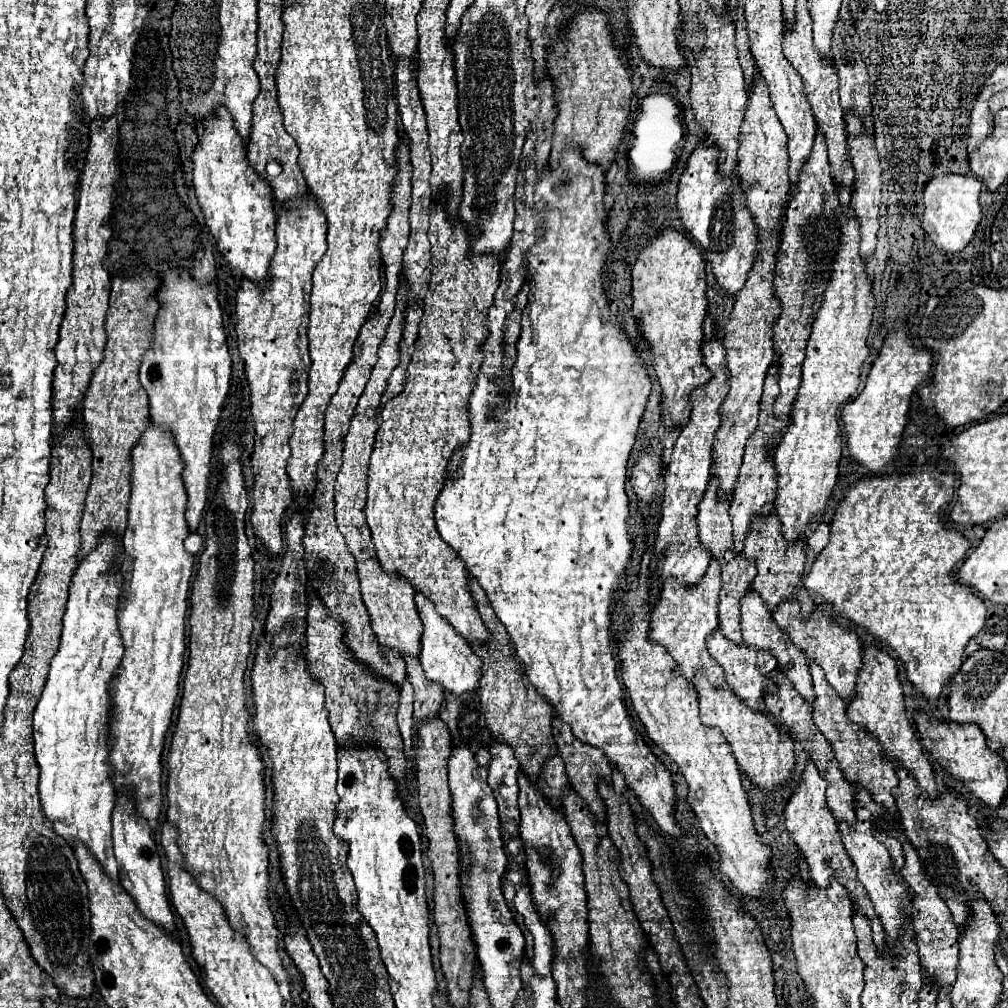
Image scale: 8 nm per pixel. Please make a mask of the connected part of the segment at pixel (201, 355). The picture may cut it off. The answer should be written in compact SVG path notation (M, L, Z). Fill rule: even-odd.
M190 272L186 274L166 274L160 296L160 312L154 324L154 348L146 352L140 366L140 382L148 392L150 400L150 416L152 424L170 432L174 444L184 462L184 488L188 494L186 506L186 522L190 532L198 530L198 522L202 518L206 500L208 500L208 480L212 472L212 448L214 434L220 422L220 414L224 408L224 400L230 388L230 354L226 344L226 334L222 328L222 314L218 304L218 288L216 286L200 286Z

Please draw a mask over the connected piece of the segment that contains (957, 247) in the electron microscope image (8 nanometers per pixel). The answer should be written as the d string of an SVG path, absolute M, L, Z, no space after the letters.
M944 174L944 176L934 176L928 180L924 188L922 228L926 230L928 238L936 244L936 248L944 252L960 252L972 240L974 230L982 218L982 210L978 204L980 190L982 190L982 184L974 176Z

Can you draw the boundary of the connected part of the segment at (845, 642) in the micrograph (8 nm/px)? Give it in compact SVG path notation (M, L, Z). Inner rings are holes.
M786 602L786 606L782 606L782 610L778 610L778 614L774 614L774 622L778 624L780 632L786 634L788 640L806 654L806 658L810 662L816 662L824 670L826 680L848 706L854 700L856 678L862 668L862 650L860 650L856 632L838 626L820 608L814 608L812 616L806 622L802 622L802 618L798 618L798 606L794 606L794 602Z

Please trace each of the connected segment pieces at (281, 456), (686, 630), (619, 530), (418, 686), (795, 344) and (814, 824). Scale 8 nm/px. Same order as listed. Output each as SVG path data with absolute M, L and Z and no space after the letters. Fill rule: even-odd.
M314 196L302 198L292 204L292 208L286 212L282 210L276 222L276 240L278 248L272 258L272 286L270 290L260 290L252 282L242 282L242 288L236 296L236 334L238 334L238 350L246 364L246 378L250 384L250 402L252 402L252 416L254 416L254 452L250 458L252 470L254 470L254 508L252 508L252 528L254 534L260 538L262 546L270 556L278 554L282 550L282 516L286 508L292 504L292 492L290 492L290 480L286 474L286 462L290 458L290 430L292 420L302 406L306 392L308 392L308 370L310 370L310 356L308 356L308 338L306 338L306 326L308 326L308 312L310 312L310 292L312 292L312 272L316 264L326 254L326 218L318 210Z
M710 562L706 576L696 586L682 586L674 580L666 580L666 586L662 588L660 600L650 614L650 642L662 644L668 654L674 658L676 674L682 676L686 682L692 682L696 674L706 676L706 680L718 688L724 690L724 674L722 668L710 660L710 654L706 650L706 638L718 628L718 592L720 592L720 564Z
M568 146L562 152L560 158L560 170L558 172L544 172L540 178L536 176L536 166L534 162L524 162L520 172L518 172L518 182L516 182L516 220L514 220L514 234L510 242L510 258L502 264L500 270L500 286L494 298L494 304L488 308L486 316L486 328L488 328L488 338L484 344L484 362L476 380L476 388L470 396L470 422L472 422L472 436L470 442L456 452L452 458L452 466L448 468L452 472L452 478L446 482L444 490L438 496L436 502L436 528L442 536L442 540L458 554L458 558L466 564L470 576L482 586L486 592L498 620L506 626L514 646L516 654L526 666L526 676L530 684L536 688L540 696L544 696L556 710L558 718L566 724L572 726L572 732L578 740L604 750L608 762L618 768L624 778L628 788L636 794L640 804L652 814L656 824L664 830L670 832L672 838L682 838L682 828L678 826L674 818L674 782L672 774L664 768L664 764L652 754L652 750L646 746L642 736L632 728L626 702L624 702L624 690L616 674L616 658L614 658L614 632L612 632L612 606L614 606L614 596L620 592L626 584L626 572L632 562L632 550L634 550L634 534L628 530L628 520L630 520L630 500L624 492L626 484L626 466L628 466L628 456L630 450L636 442L636 432L646 408L646 400L650 394L650 378L648 372L642 364L642 360L636 356L634 346L630 338L614 324L610 324L610 308L604 296L602 288L602 266L606 262L606 252L610 248L608 236L606 236L606 208L604 208L604 192L606 192L606 176L600 166L584 162L580 158L580 150L574 146ZM522 284L530 284L530 294L528 294L528 304L522 314L522 332L516 344L518 356L512 368L512 388L508 400L498 400L498 386L502 384L502 332L504 332L504 320L512 312L512 296L518 294Z
M404 658L408 668L408 680L414 686L414 722L432 720L438 716L440 704L444 700L444 692L440 686L430 686L426 676L422 674L422 666L418 658Z
M818 130L814 150L798 178L798 194L794 194L786 208L786 222L782 228L782 242L774 272L774 294L782 304L780 316L770 326L780 384L780 396L774 400L774 416L778 420L790 416L792 402L800 386L800 368L804 362L806 342L812 334L812 322L816 320L816 314L824 302L824 290L830 282L834 256L840 246L840 214L842 208L838 202L838 192L830 180L826 142Z
M808 762L804 774L802 774L802 782L798 788L794 788L794 794L792 798L788 800L786 808L784 808L784 818L786 818L786 830L790 832L790 838L792 842L798 846L798 850L802 852L802 856L806 858L808 862L808 868L810 868L810 880L816 888L824 890L830 886L830 878L836 878L836 882L840 882L850 900L852 900L852 906L854 910L858 912L864 912L864 916L870 920L870 928L872 928L872 938L878 946L878 950L884 950L884 928L882 928L882 922L878 920L876 912L874 912L874 906L872 902L868 900L866 896L866 888L856 880L856 866L852 864L850 856L846 854L846 848L842 844L842 838L840 838L840 832L838 832L838 826L834 822L834 816L830 814L830 808L826 806L826 782L820 778L816 766L812 762Z

